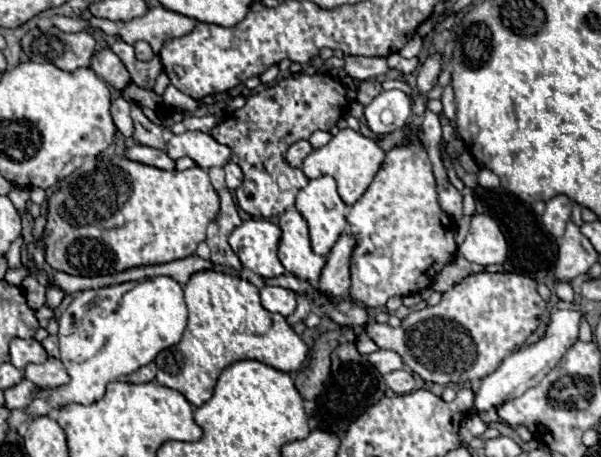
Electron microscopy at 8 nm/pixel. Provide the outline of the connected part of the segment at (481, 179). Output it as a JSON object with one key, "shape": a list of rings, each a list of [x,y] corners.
{"shape":[[[481,168],[478,172],[478,183],[488,189],[495,189],[500,186],[500,179],[491,170]]]}

